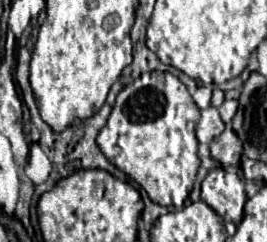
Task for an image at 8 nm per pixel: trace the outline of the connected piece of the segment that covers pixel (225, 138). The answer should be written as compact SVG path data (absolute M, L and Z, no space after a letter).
M227 124L224 132L212 140L210 152L212 152L212 158L216 158L222 166L238 165L242 156L242 146L231 124Z

